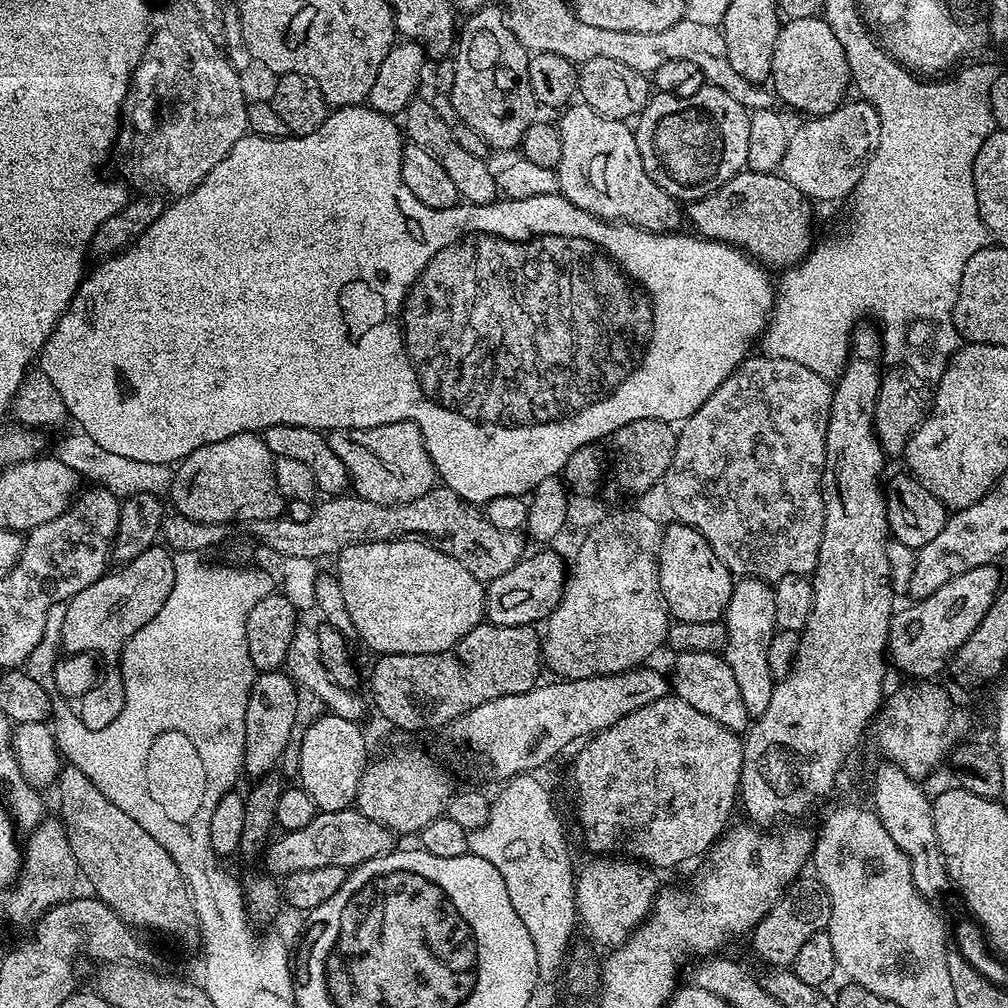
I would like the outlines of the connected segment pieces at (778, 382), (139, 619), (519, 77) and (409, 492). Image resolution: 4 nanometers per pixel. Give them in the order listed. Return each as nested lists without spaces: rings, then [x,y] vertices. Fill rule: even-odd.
[[[752,354],[724,379],[722,386],[718,386],[718,390],[714,390],[710,398],[702,402],[700,409],[690,419],[679,425],[674,458],[664,475],[662,489],[664,488],[665,494],[668,495],[668,504],[676,515],[673,517],[679,523],[698,530],[698,534],[702,534],[702,538],[710,542],[710,550],[714,550],[714,554],[718,554],[728,571],[737,577],[757,576],[759,580],[775,582],[786,578],[786,574],[808,576],[816,568],[824,529],[822,485],[826,462],[826,426],[830,418],[832,389],[833,385],[825,377],[814,374],[814,370],[806,370],[806,366],[800,365],[799,362],[790,362],[790,358]]]
[[[164,546],[147,548],[138,558],[128,564],[121,564],[115,570],[109,571],[98,582],[86,586],[86,590],[78,590],[71,600],[64,604],[64,621],[62,622],[61,645],[72,652],[91,652],[97,657],[119,657],[124,650],[124,643],[135,632],[142,630],[158,610],[162,610],[162,602],[166,602],[168,591],[172,589],[172,561],[169,549]]]
[[[485,6],[467,17],[469,28],[459,33],[458,47],[455,49],[456,73],[452,76],[452,105],[459,119],[469,124],[488,143],[489,149],[515,149],[521,138],[526,134],[532,121],[537,119],[538,105],[530,90],[530,74],[528,73],[529,51],[518,42],[511,28],[506,23],[506,12],[503,7]]]
[[[412,420],[390,422],[389,424],[373,424],[371,428],[341,428],[328,436],[328,445],[334,450],[346,466],[348,478],[355,495],[379,504],[405,504],[414,502],[414,498],[422,498],[422,494],[437,487],[438,473],[430,454],[426,450],[426,442],[422,430]]]

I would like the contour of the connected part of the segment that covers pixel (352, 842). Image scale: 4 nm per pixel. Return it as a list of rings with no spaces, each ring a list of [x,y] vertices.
[[[355,807],[343,808],[337,812],[317,811],[316,817],[302,830],[284,832],[278,836],[267,845],[262,856],[263,871],[276,878],[283,878],[289,872],[318,870],[326,866],[351,870],[364,860],[383,856],[394,848],[392,829],[366,818],[366,814]]]

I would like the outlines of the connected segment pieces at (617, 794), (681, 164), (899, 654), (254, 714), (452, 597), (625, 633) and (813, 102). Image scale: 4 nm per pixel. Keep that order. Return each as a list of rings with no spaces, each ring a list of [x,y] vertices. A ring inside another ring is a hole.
[[[675,694],[657,695],[646,706],[626,714],[614,726],[605,732],[597,732],[595,736],[583,741],[580,753],[572,760],[572,792],[576,795],[576,820],[580,823],[580,832],[588,843],[592,854],[616,854],[621,857],[641,861],[653,869],[672,868],[675,864],[684,864],[695,856],[703,857],[708,849],[722,836],[729,827],[728,819],[732,816],[732,807],[737,807],[740,790],[740,771],[742,770],[742,754],[744,746],[741,737],[726,726],[714,722],[714,718],[706,718],[694,706],[682,702]]]
[[[705,86],[693,96],[656,92],[634,124],[646,174],[680,202],[701,200],[745,171],[750,150],[749,109],[721,88]]]
[[[991,562],[982,564],[977,568],[967,568],[962,574],[950,578],[950,582],[946,582],[946,586],[938,586],[938,590],[934,590],[934,594],[930,594],[919,602],[909,603],[909,608],[904,608],[901,612],[899,609],[893,615],[892,625],[888,631],[887,651],[890,653],[891,663],[893,660],[908,676],[932,678],[928,676],[934,675],[943,666],[947,656],[948,659],[955,657],[962,642],[966,642],[966,638],[970,638],[970,634],[974,634],[978,622],[982,622],[982,618],[990,610],[997,592],[1002,587],[1000,572],[995,568],[996,566],[995,563]]]
[[[287,671],[261,672],[246,702],[246,746],[244,747],[243,775],[263,778],[279,765],[280,755],[292,737],[297,685]]]
[[[397,538],[395,540],[383,540],[382,542],[365,542],[364,544],[346,546],[335,557],[334,563],[336,563],[334,575],[340,582],[342,598],[346,598],[346,610],[350,610],[350,618],[356,627],[356,636],[359,639],[364,639],[373,648],[373,653],[438,654],[442,650],[453,648],[459,640],[466,638],[466,634],[470,634],[470,630],[474,630],[485,619],[485,585],[478,578],[474,578],[474,574],[470,574],[470,570],[466,570],[466,566],[462,566],[462,562],[458,562],[454,558],[450,558],[450,554],[438,550],[435,543],[425,542],[420,538]]]
[[[615,512],[583,533],[584,541],[576,552],[576,561],[573,564],[571,561],[560,604],[546,621],[548,629],[542,632],[542,664],[553,672],[553,677],[581,680],[610,672],[627,672],[648,662],[656,647],[665,643],[670,617],[656,580],[661,525],[656,525],[644,512]]]
[[[817,15],[788,20],[781,27],[774,46],[770,84],[779,99],[781,96],[790,107],[808,112],[804,114],[809,117],[825,116],[845,103],[848,88],[850,92],[846,50],[842,50],[842,42],[838,42],[838,34],[827,20]]]

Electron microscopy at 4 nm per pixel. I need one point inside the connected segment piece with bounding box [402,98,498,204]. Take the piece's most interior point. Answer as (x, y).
(475, 184)

